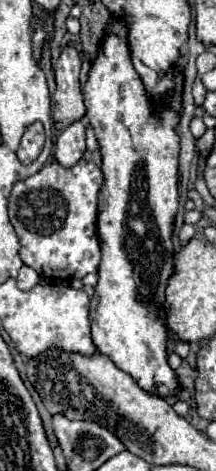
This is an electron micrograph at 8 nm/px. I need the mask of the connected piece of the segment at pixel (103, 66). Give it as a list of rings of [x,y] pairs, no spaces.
[[[112,19],[108,35],[100,45],[100,55],[90,69],[84,85],[84,103],[88,121],[96,133],[102,153],[104,185],[98,195],[98,237],[102,259],[98,265],[98,285],[90,301],[92,341],[96,349],[128,373],[144,391],[160,397],[170,397],[178,391],[178,381],[166,357],[166,313],[164,289],[172,275],[172,229],[178,211],[178,135],[174,131],[178,113],[168,107],[156,107],[148,101],[144,85],[130,61],[124,21]]]

